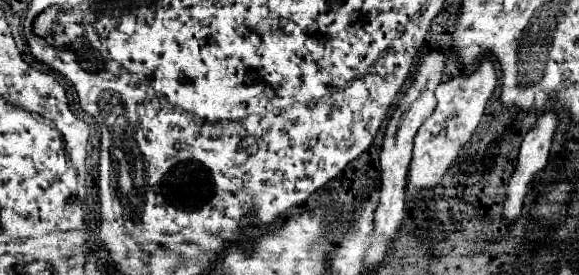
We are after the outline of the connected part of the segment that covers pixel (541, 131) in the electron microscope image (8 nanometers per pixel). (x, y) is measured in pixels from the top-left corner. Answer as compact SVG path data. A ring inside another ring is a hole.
M547 110L537 118L535 126L527 132L521 144L515 174L507 184L507 200L503 208L507 222L515 222L521 216L523 200L529 190L531 178L547 164L549 148L551 148L551 140L557 130L557 124L559 124L559 116L555 114L555 110Z

